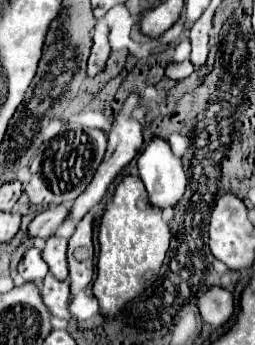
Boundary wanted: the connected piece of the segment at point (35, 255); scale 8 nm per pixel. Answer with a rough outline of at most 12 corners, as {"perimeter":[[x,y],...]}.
{"perimeter":[[32,247],[24,253],[18,273],[26,281],[40,283],[48,265],[42,249]]}

